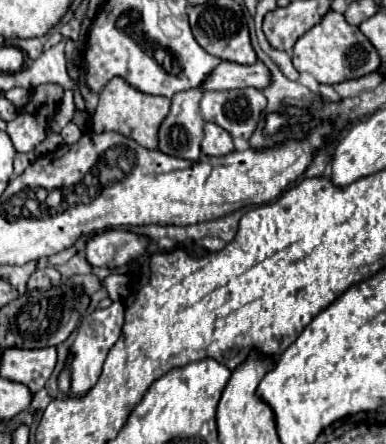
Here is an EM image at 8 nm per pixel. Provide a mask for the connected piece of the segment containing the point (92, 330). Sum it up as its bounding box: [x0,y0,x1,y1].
[71,303,125,399]

